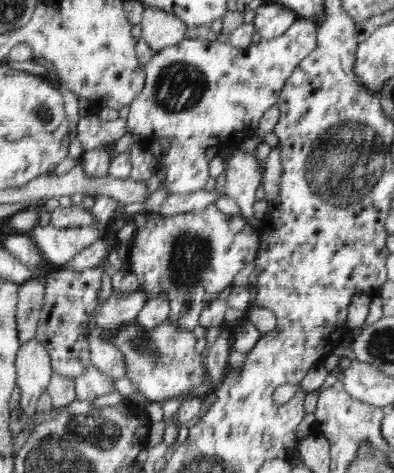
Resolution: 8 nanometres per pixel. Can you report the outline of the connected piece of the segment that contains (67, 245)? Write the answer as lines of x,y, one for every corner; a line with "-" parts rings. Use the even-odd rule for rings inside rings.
51,222
47,226
38,224
29,232
45,262
60,267
103,234
104,231
93,225
62,229

